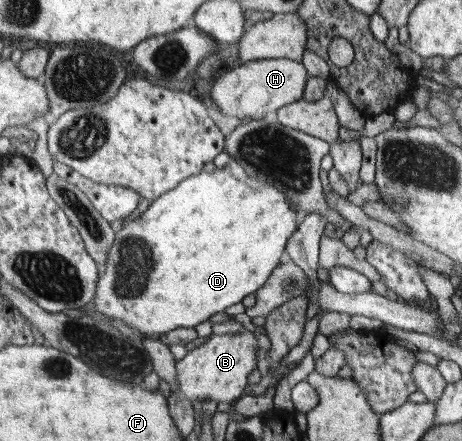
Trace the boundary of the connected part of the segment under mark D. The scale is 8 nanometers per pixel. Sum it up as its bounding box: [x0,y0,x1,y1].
[92,160,297,338]

